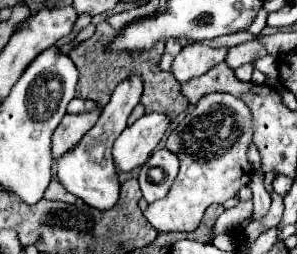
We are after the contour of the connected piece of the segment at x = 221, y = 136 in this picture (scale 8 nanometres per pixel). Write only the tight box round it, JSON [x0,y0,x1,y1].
[143,93,253,233]

